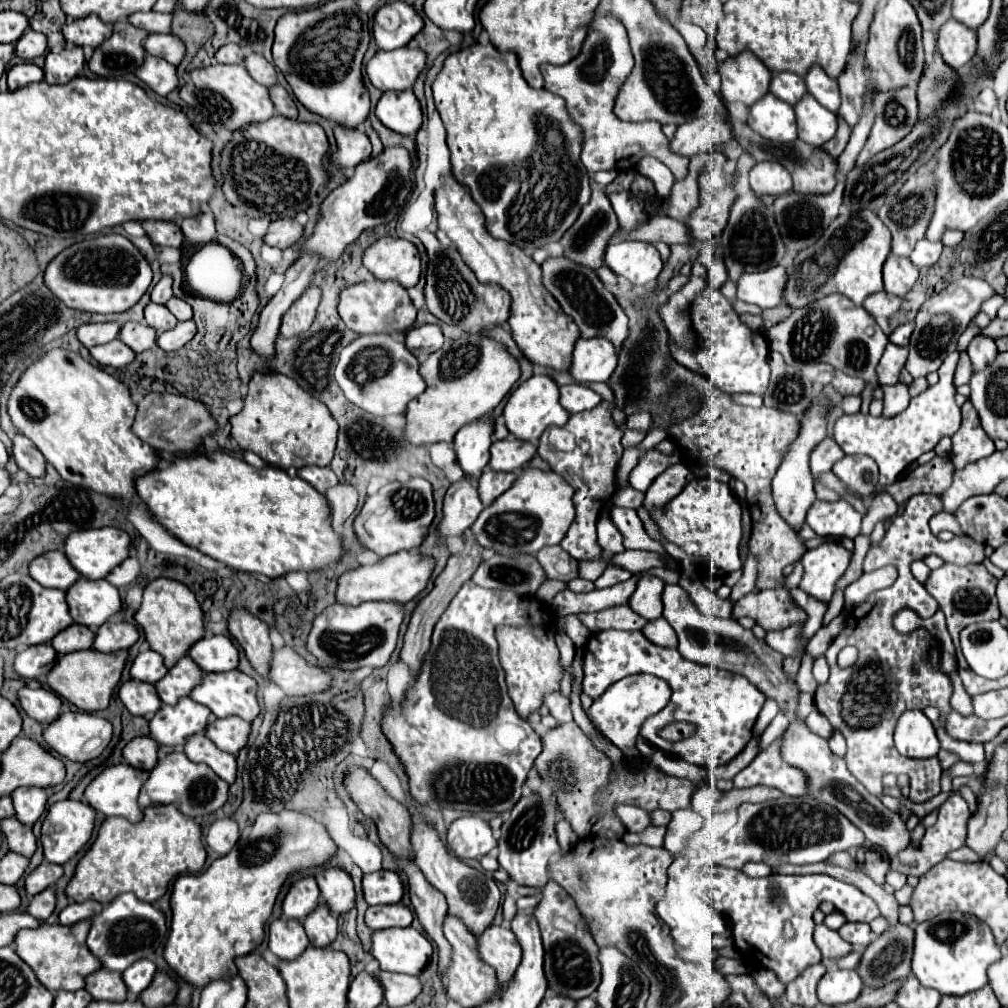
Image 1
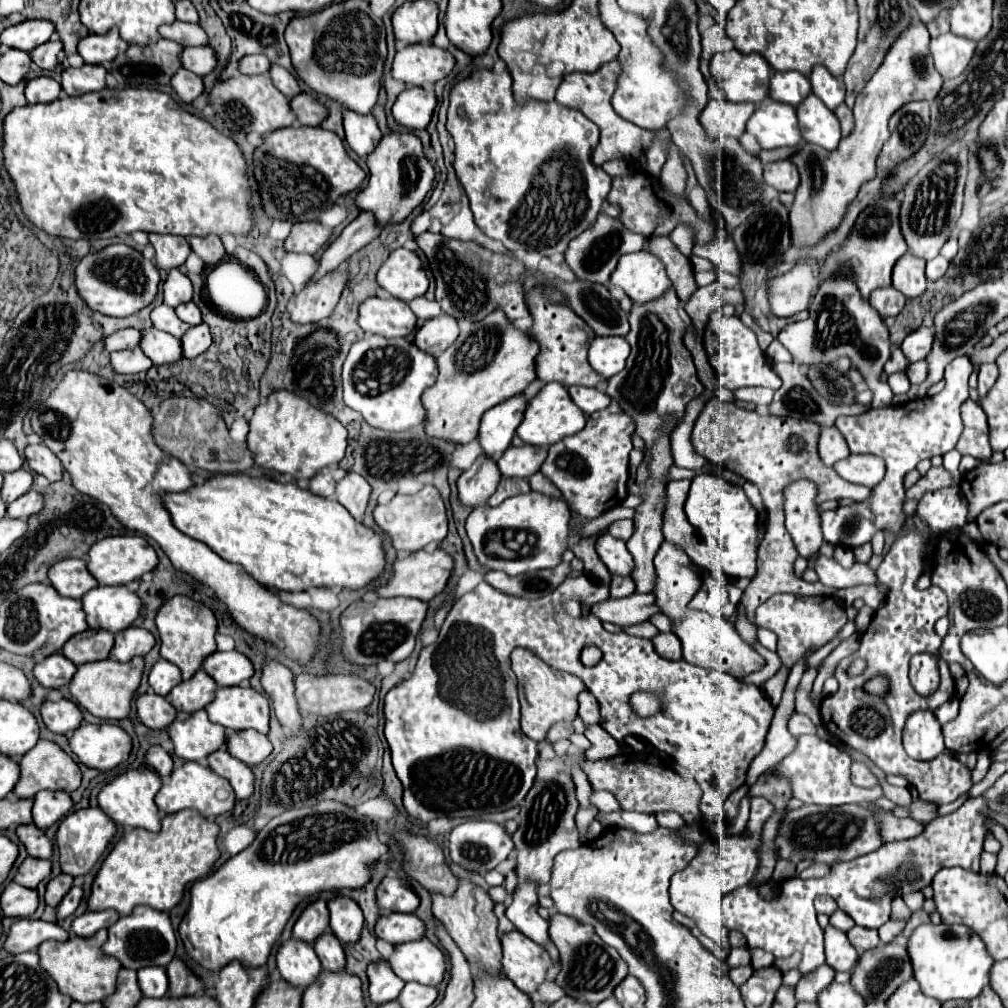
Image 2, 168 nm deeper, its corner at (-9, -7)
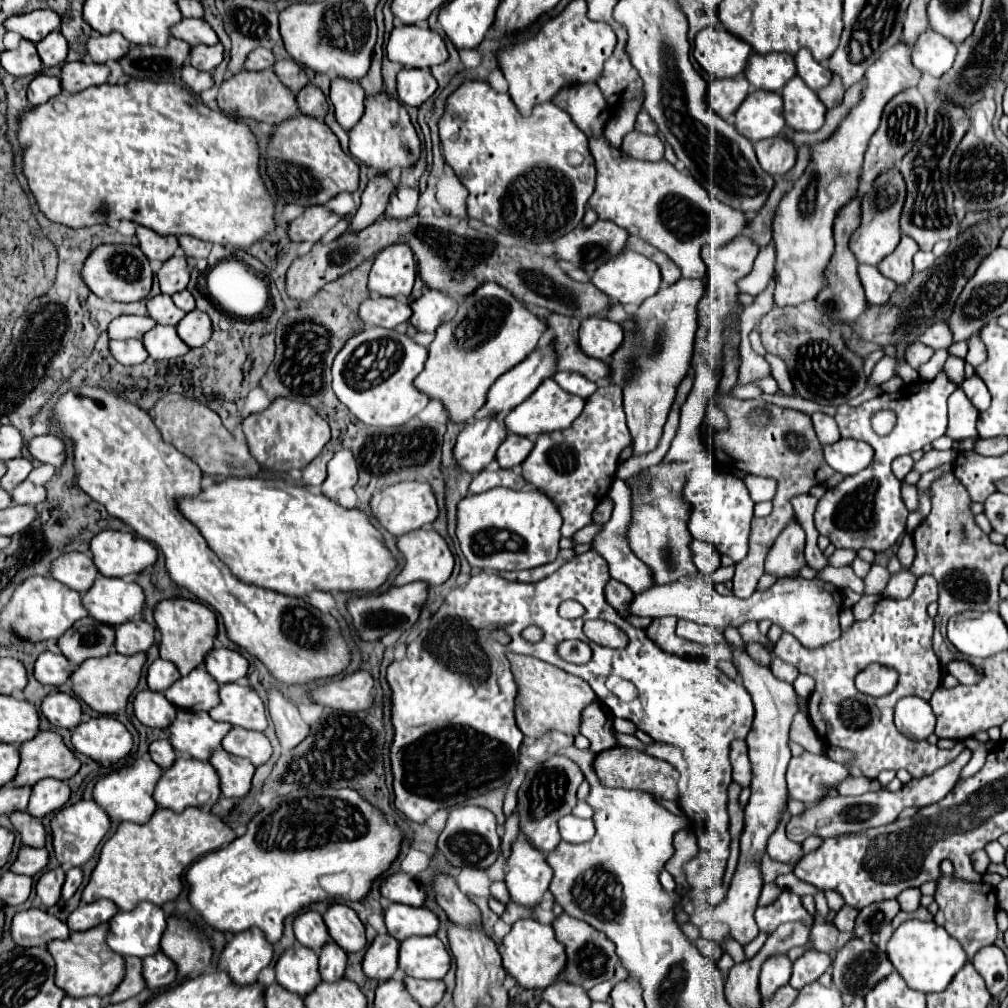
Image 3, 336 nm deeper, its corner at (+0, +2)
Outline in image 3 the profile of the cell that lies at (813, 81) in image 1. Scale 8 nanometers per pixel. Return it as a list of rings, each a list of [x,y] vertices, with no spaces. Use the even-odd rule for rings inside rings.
[[[802,49],[802,51],[798,51],[798,55],[794,59],[796,59],[796,73],[804,79],[804,83],[812,91],[818,91],[830,83],[830,79],[832,79],[830,71],[822,63],[814,61],[810,51]]]

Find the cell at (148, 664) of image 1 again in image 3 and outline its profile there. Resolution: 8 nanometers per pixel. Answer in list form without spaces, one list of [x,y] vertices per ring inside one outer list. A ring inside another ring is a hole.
[[[156,659],[150,667],[148,667],[148,687],[152,691],[166,691],[174,681],[180,679],[180,673],[178,669],[174,667],[174,663],[170,661],[162,661],[162,659]]]

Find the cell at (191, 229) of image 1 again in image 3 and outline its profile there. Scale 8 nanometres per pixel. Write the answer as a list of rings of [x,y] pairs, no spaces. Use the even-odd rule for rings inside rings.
[[[180,235],[178,237],[178,243],[184,249],[186,257],[194,257],[194,259],[200,259],[200,257],[206,259],[210,255],[210,249],[212,249],[210,243],[202,241],[202,239],[196,239],[192,235]]]

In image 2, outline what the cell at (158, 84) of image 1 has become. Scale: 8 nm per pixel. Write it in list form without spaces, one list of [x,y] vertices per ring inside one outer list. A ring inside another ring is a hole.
[[[179,68],[179,72],[175,72],[175,76],[171,78],[171,88],[175,90],[181,102],[189,104],[203,92],[203,80],[201,76],[187,72],[185,68]]]

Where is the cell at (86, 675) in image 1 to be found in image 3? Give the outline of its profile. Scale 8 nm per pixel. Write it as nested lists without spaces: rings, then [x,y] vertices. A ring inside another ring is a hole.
[[[112,651],[106,657],[88,659],[86,663],[78,665],[74,675],[70,677],[72,689],[74,689],[76,697],[80,701],[84,701],[86,705],[90,705],[94,711],[98,711],[102,715],[116,715],[126,709],[128,699],[140,681],[140,673],[142,673],[144,663],[146,663],[146,653],[126,657],[126,655],[118,655],[116,651]]]

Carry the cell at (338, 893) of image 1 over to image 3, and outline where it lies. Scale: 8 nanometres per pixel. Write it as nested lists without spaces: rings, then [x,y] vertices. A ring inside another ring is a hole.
[[[340,903],[330,905],[330,909],[324,915],[324,921],[328,925],[334,943],[338,943],[346,953],[356,953],[364,949],[366,945],[364,925],[350,907]]]

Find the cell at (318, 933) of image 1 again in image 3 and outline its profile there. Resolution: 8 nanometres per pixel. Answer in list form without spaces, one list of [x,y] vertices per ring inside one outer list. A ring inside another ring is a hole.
[[[330,941],[320,949],[318,955],[320,955],[322,981],[328,981],[328,983],[340,981],[346,971],[346,951],[340,949],[334,941]]]

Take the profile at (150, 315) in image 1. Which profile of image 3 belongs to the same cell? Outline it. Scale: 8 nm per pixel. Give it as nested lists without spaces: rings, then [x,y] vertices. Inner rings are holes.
[[[160,293],[148,299],[148,315],[160,325],[178,325],[186,313],[174,305],[170,295]]]

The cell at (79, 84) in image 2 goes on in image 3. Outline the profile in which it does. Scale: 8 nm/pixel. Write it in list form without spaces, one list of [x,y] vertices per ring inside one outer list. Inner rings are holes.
[[[76,61],[76,63],[64,63],[62,67],[62,89],[68,93],[78,93],[82,89],[104,85],[110,75],[108,65],[96,65],[90,61]]]

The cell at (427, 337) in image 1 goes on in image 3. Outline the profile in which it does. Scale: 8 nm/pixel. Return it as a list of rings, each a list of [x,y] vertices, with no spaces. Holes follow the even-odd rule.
[[[426,289],[426,293],[420,295],[416,301],[412,301],[410,307],[412,307],[410,323],[418,331],[434,333],[440,323],[448,321],[456,313],[458,303],[454,297],[450,297],[442,291]]]

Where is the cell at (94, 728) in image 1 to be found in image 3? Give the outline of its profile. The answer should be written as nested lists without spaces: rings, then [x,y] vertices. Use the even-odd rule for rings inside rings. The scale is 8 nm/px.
[[[94,717],[82,721],[72,731],[72,743],[80,753],[104,767],[114,765],[132,751],[130,731],[114,717]]]

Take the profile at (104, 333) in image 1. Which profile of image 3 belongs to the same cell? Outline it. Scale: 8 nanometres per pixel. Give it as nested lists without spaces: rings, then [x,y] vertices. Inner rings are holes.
[[[122,315],[110,323],[108,335],[110,335],[110,339],[142,339],[142,335],[146,331],[150,331],[154,325],[156,325],[154,319],[150,319],[148,315],[144,315],[144,317]]]

